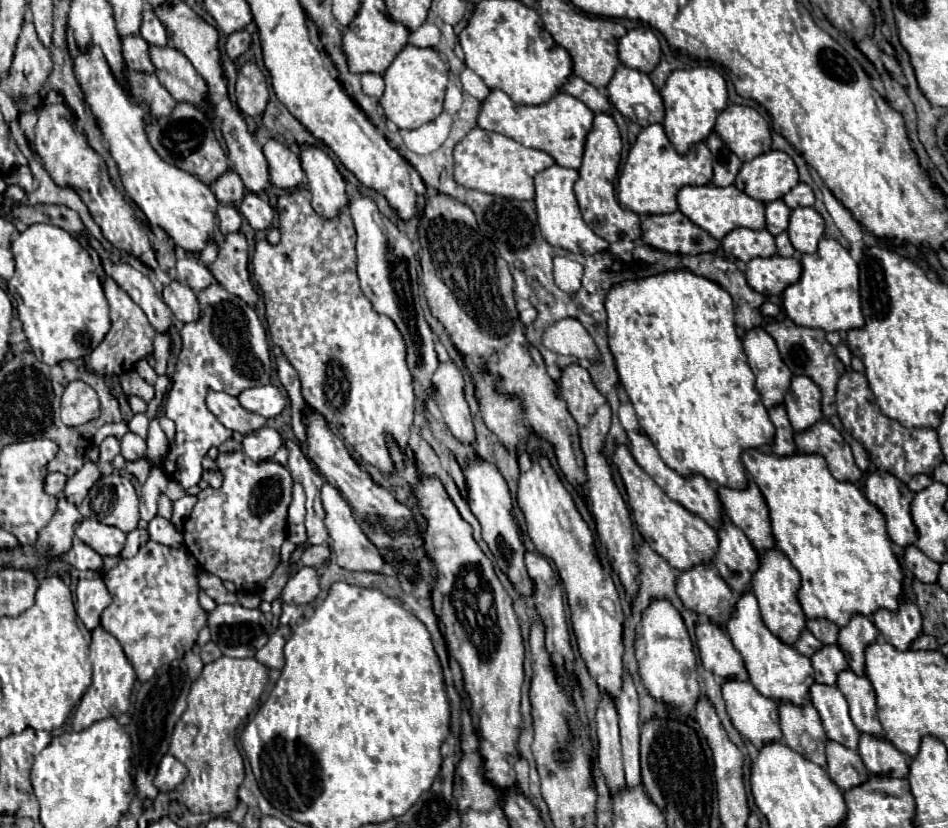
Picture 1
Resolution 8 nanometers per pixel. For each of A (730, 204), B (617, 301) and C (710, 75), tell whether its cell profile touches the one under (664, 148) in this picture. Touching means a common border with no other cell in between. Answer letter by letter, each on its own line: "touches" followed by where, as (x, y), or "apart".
A: touches (687, 185)
B: apart
C: touches (673, 145)

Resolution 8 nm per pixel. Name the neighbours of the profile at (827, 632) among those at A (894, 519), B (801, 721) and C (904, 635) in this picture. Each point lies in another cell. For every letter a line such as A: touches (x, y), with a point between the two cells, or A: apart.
A: apart
B: apart
C: apart

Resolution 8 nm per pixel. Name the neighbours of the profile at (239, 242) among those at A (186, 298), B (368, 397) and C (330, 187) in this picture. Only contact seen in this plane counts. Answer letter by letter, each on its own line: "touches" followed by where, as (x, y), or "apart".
A: apart
B: touches (250, 267)
C: apart

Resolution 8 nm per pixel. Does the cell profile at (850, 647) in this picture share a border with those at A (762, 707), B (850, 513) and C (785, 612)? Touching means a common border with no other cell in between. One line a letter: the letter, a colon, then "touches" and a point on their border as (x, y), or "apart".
A: apart
B: touches (852, 615)
C: apart

